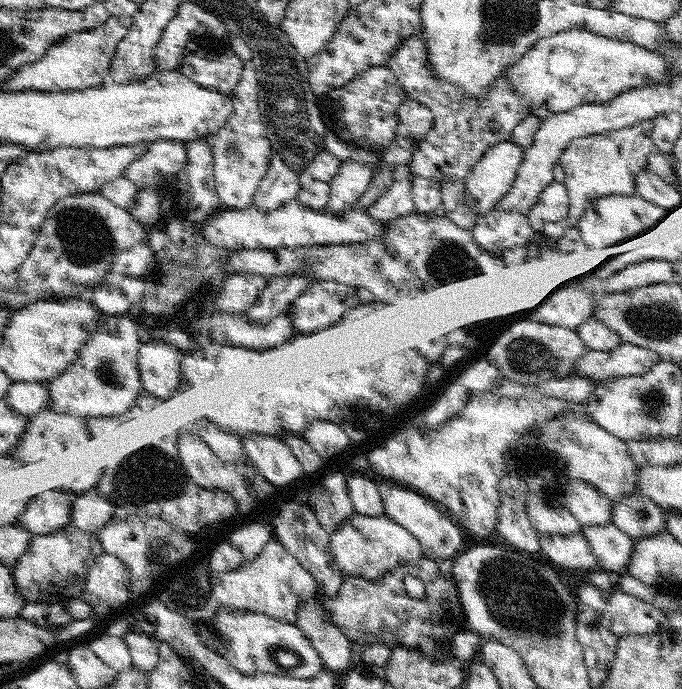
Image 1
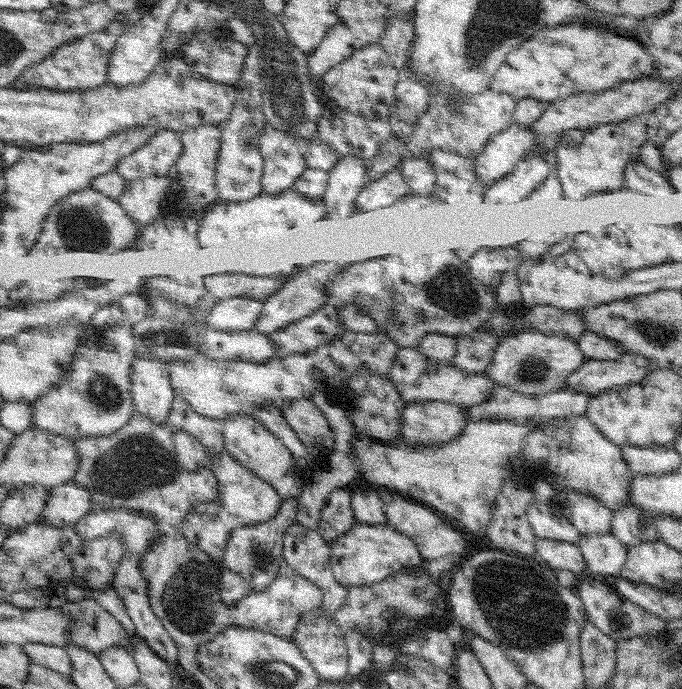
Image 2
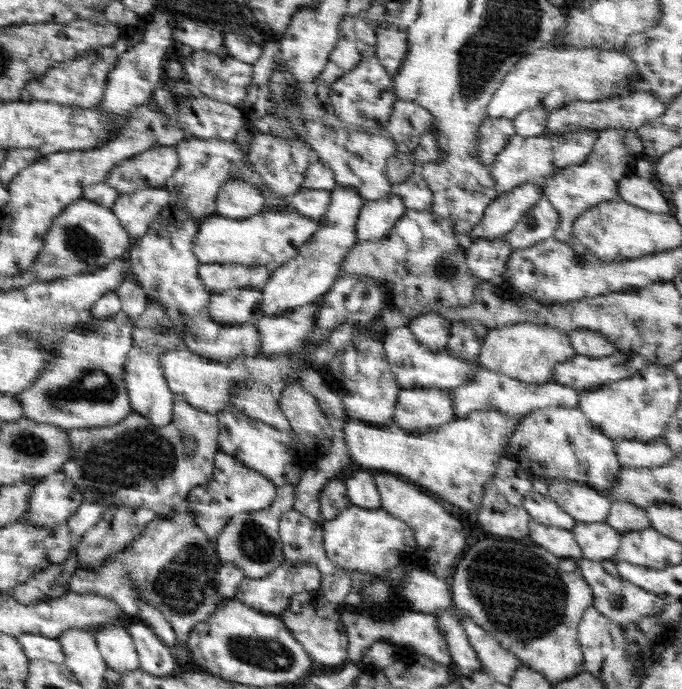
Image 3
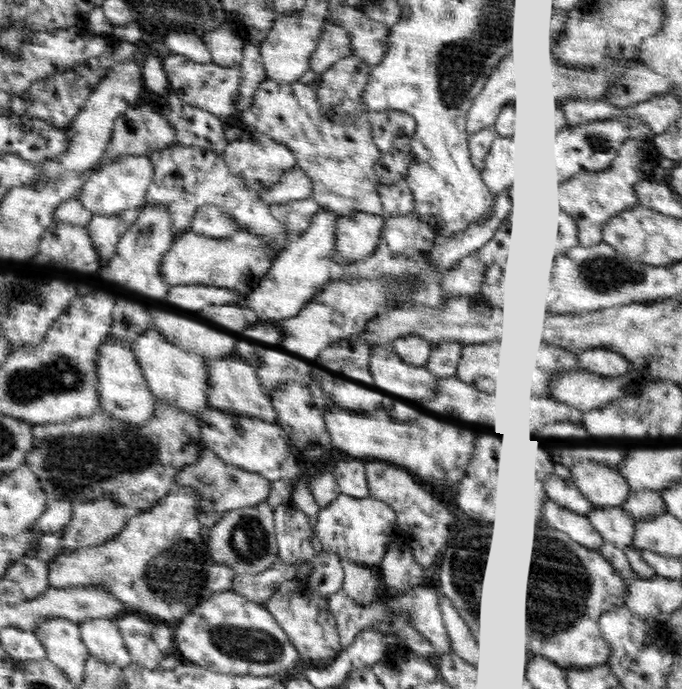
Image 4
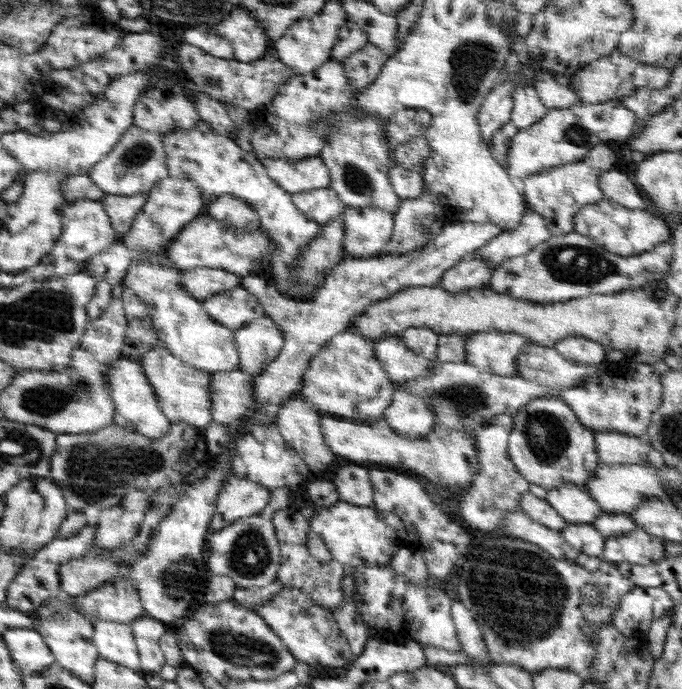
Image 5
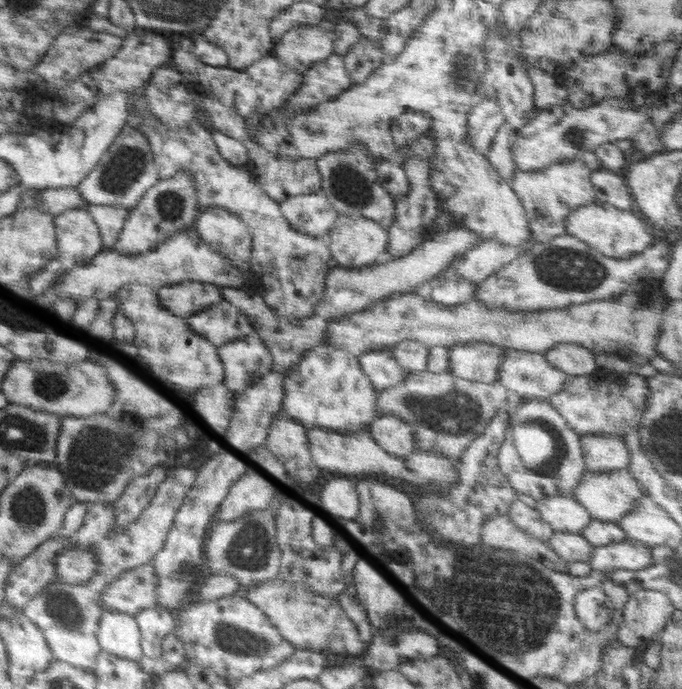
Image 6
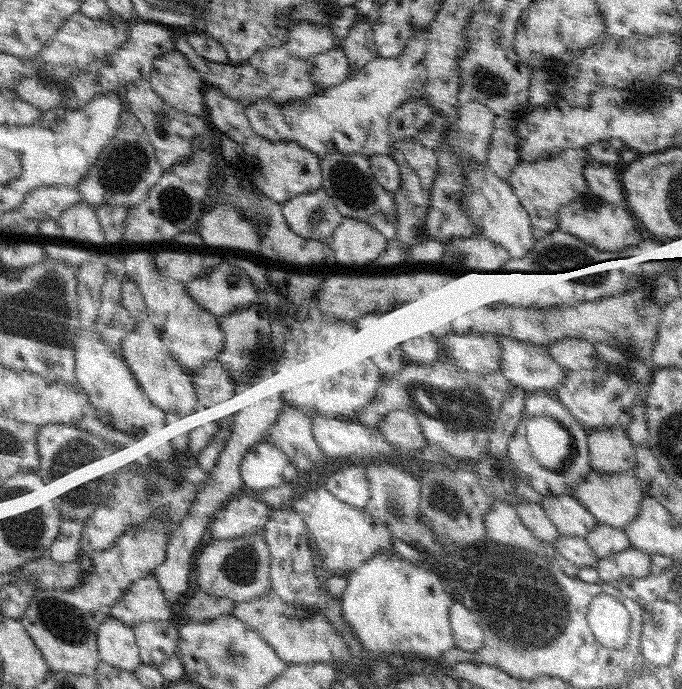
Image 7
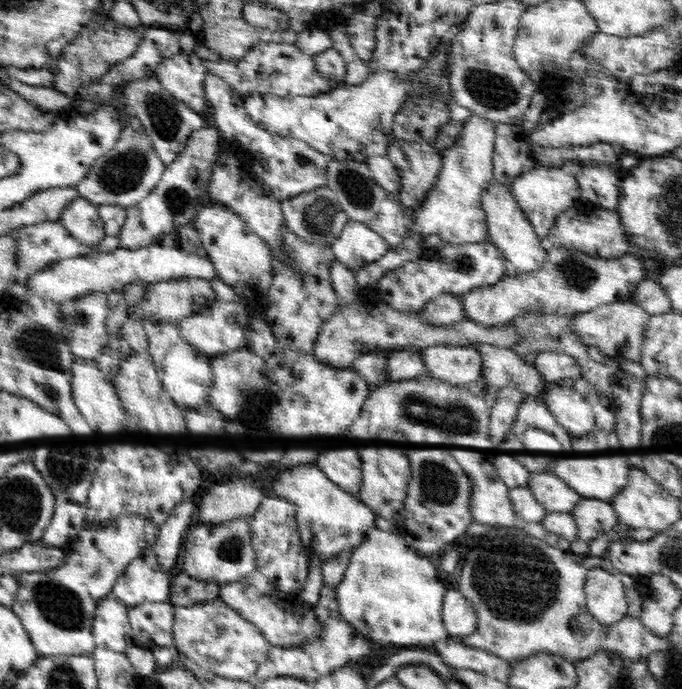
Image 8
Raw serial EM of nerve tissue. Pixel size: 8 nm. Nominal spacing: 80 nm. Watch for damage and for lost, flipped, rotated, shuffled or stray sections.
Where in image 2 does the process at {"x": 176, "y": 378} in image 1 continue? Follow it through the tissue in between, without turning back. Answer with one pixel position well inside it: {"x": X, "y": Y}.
{"x": 153, "y": 395}

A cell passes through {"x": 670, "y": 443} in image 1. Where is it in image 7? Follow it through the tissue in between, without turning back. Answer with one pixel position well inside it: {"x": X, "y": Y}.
{"x": 611, "y": 450}

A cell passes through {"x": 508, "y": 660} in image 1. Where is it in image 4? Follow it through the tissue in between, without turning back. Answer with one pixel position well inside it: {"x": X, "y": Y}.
{"x": 462, "y": 643}

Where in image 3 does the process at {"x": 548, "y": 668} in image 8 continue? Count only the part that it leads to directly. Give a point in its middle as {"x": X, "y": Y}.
{"x": 585, "y": 688}

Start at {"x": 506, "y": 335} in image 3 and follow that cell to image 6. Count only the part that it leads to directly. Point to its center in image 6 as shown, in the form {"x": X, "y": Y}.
{"x": 479, "y": 362}

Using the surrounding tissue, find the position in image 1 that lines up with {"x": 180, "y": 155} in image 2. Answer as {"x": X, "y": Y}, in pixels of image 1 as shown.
{"x": 179, "y": 160}

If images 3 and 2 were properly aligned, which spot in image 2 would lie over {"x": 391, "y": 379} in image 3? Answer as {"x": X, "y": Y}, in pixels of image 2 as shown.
{"x": 392, "y": 396}

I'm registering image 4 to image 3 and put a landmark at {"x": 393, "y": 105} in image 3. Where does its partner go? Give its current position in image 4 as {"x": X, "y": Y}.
{"x": 377, "y": 110}

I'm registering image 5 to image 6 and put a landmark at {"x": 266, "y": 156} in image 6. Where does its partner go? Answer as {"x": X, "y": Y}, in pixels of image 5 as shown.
{"x": 273, "y": 147}

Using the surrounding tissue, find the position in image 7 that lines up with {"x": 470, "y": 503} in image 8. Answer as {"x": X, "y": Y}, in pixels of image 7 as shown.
{"x": 475, "y": 519}

